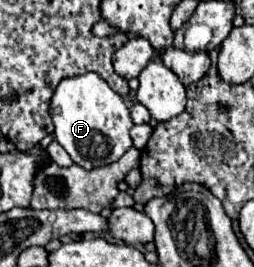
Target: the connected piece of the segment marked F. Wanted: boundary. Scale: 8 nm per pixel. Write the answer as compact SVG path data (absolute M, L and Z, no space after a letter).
M96 73L62 79L50 103L50 115L56 127L56 141L70 153L74 163L84 169L112 165L134 145L130 137L134 123L128 107L124 105L122 97L114 93L110 85Z

